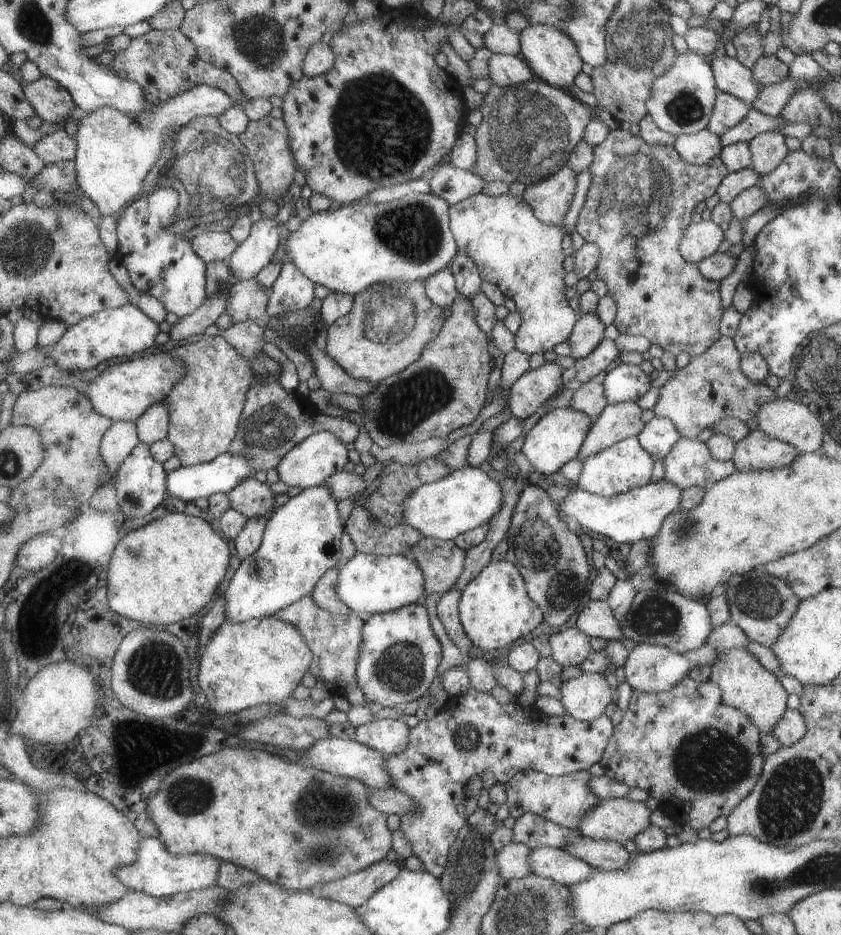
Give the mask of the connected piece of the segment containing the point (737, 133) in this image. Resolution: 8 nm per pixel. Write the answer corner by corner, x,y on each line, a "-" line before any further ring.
750,108
749,114
744,119
735,124
735,127
732,127
726,134
718,137
719,144
725,147
735,142
749,142
755,136
766,131
777,131
785,124
787,122
781,118
781,114
767,116
755,108

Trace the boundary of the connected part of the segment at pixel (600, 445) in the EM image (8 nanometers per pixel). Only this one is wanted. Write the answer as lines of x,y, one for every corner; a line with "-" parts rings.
636,400
606,404
592,423
576,458
583,463
595,452
611,447
611,444
619,443
619,440
638,437
638,433
645,427
641,420
642,411

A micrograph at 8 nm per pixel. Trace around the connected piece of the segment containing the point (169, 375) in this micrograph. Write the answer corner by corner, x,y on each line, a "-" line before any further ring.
166,350
161,353
135,358
122,364
113,364
107,370
101,372
93,382
87,383
82,389
82,393
91,400
94,408
104,416
115,421
137,420
151,408
151,404
164,403
167,396
171,395
171,390
175,384
183,379
183,364

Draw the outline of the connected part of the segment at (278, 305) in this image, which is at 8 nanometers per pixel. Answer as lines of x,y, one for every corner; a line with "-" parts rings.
287,262
272,287
266,319
307,309
313,300
315,300
315,282
307,278
295,264

